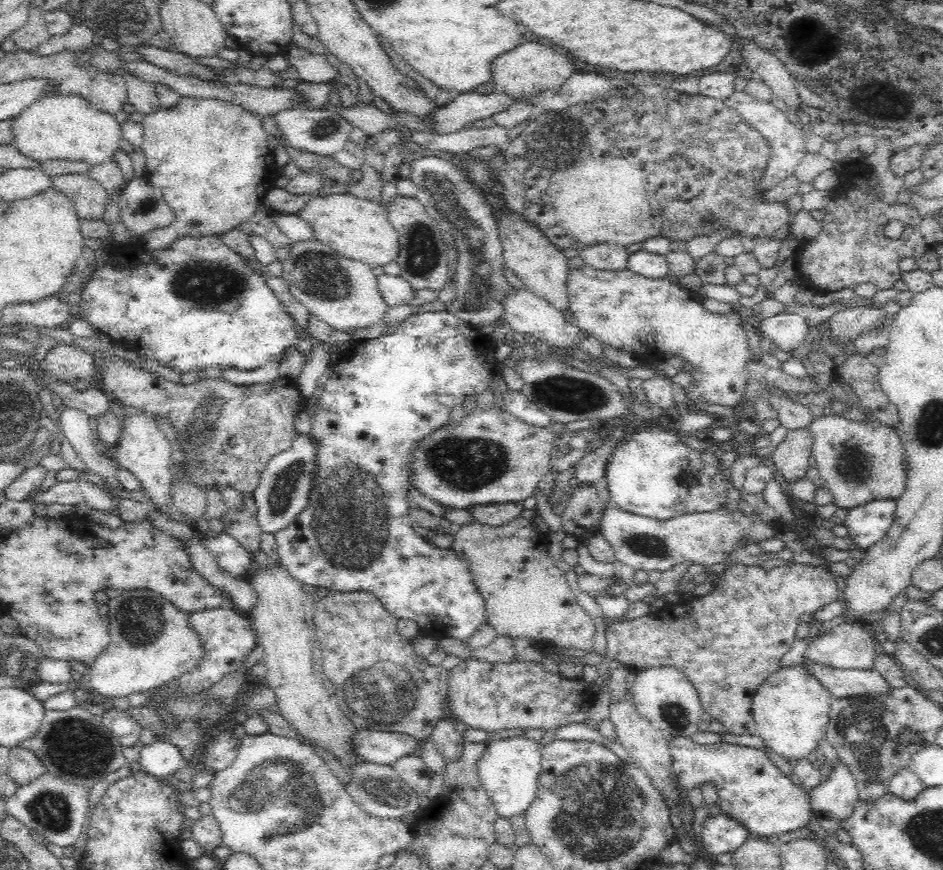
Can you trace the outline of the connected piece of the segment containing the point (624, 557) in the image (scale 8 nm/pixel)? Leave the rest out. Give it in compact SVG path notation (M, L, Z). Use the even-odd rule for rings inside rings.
M607 507L599 521L599 535L601 535L614 550L615 559L622 564L631 566L636 570L668 571L668 569L682 562L693 562L704 566L715 565L726 560L737 549L740 540L748 540L748 544L762 543L764 540L773 538L773 534L780 529L781 525L765 526L762 520L757 518L756 513L752 517L745 516L744 510L729 514L726 509L708 512L708 514L684 514L678 518L666 521L658 521L644 516L637 516L624 512L617 507Z

